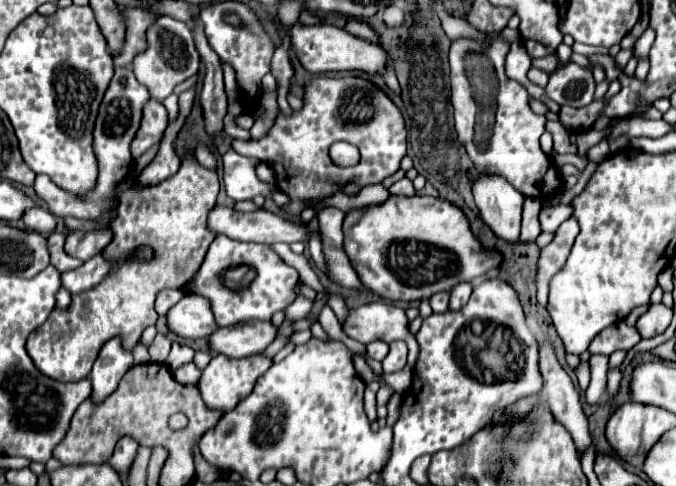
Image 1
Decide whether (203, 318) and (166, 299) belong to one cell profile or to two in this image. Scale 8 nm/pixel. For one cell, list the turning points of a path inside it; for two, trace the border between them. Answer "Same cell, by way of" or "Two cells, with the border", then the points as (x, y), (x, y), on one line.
Two cells, with the border (165, 315), (169, 312), (169, 309), (173, 308), (173, 305), (175, 305), (175, 303), (178, 303), (184, 297), (185, 292)

